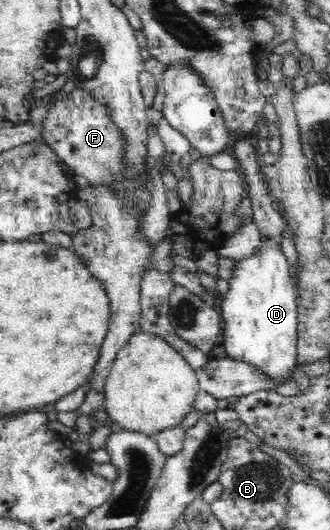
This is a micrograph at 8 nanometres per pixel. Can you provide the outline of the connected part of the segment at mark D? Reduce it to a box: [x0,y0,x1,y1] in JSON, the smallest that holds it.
[218,236,298,379]

